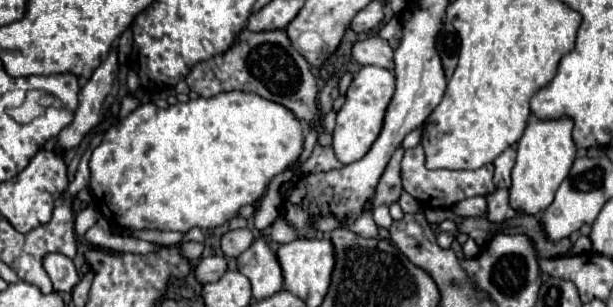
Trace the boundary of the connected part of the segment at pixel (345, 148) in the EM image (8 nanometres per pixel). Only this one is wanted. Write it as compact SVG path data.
M369 65L355 75L353 83L347 89L347 101L337 113L337 125L333 131L333 151L343 165L355 163L367 155L367 151L371 149L371 145L375 143L375 139L383 129L383 117L393 93L395 93L395 75L389 69Z

